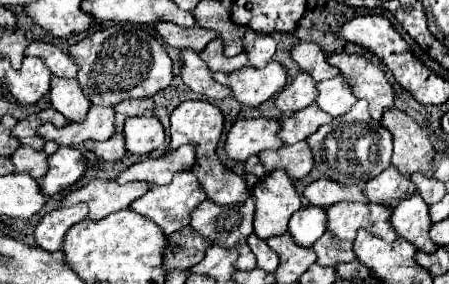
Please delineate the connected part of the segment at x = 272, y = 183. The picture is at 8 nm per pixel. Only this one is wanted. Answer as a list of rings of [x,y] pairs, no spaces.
[[[273,170],[251,190],[255,200],[253,228],[261,240],[287,232],[287,222],[301,208],[299,194],[285,170]]]

